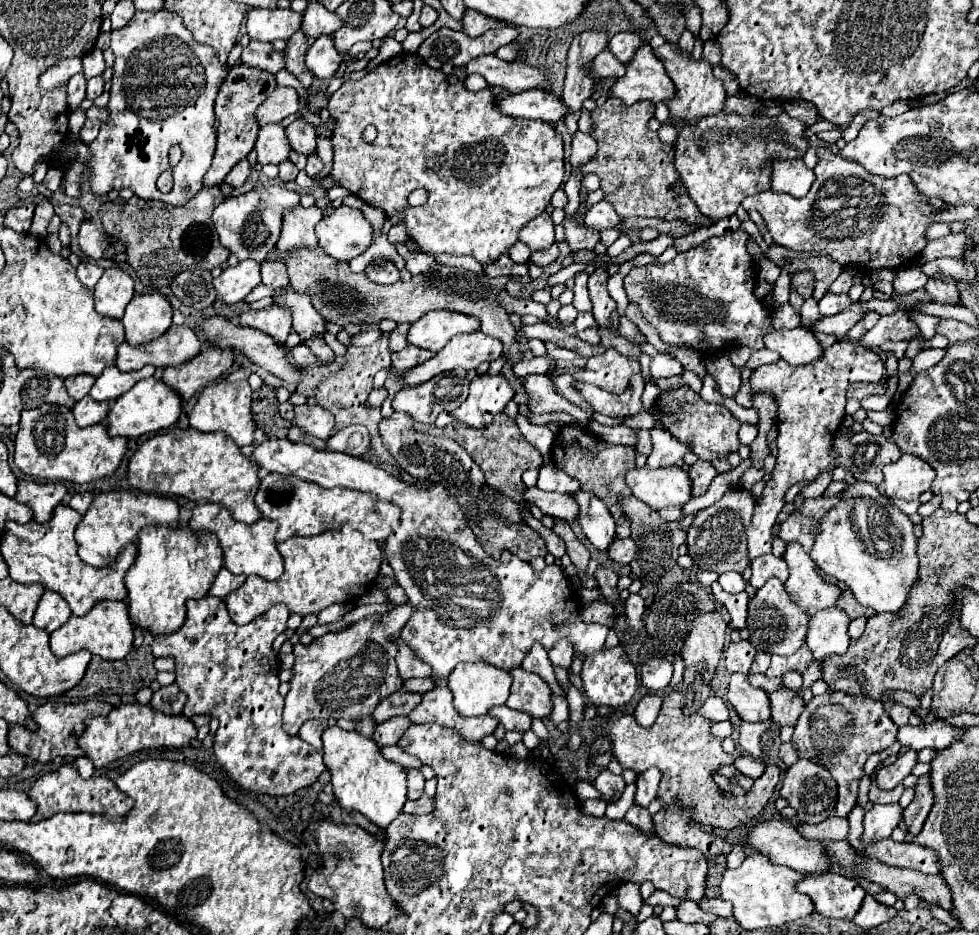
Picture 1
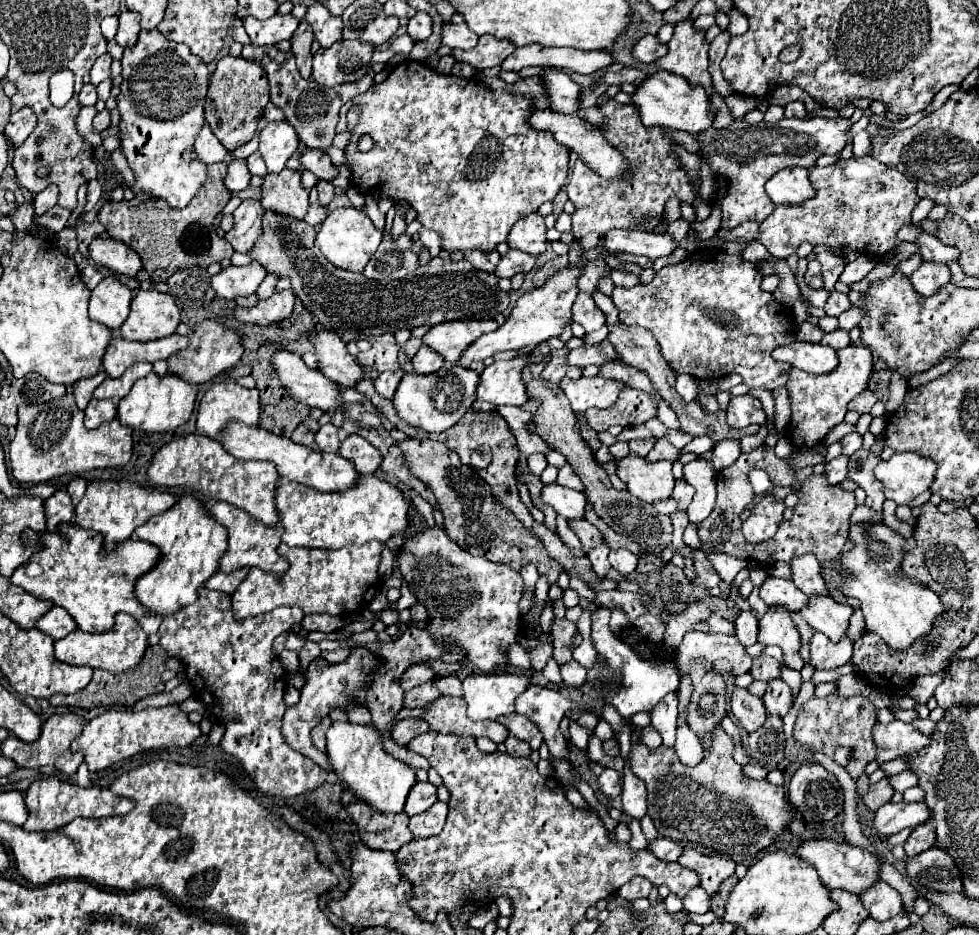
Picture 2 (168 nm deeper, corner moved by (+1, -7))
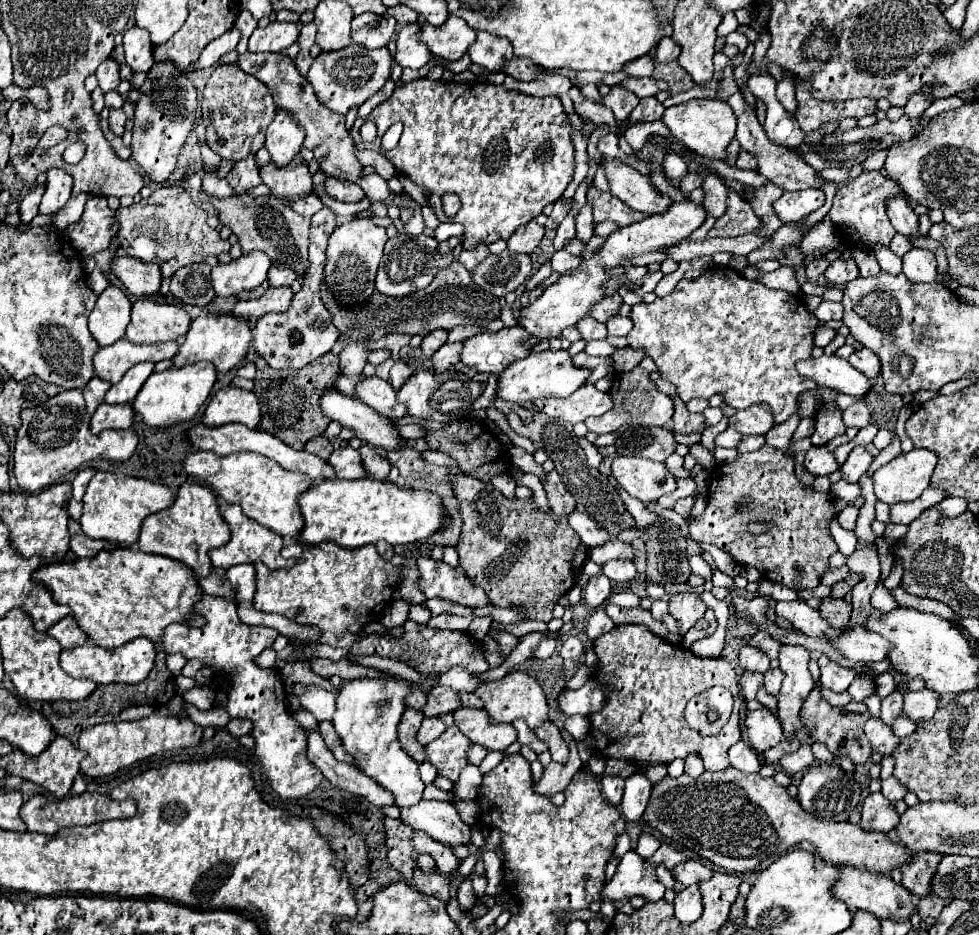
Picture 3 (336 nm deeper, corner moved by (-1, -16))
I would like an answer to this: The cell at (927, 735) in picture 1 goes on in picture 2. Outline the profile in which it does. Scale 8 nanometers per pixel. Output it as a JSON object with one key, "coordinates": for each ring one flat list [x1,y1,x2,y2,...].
{"coordinates":[[893,721,889,725,877,723,873,729,873,739,877,743,877,761,885,763,895,757,907,757,913,751,921,751,931,743,929,735,917,731,911,723]]}

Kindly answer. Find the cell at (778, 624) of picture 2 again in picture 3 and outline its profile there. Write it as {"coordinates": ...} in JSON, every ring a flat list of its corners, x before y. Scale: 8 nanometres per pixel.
{"coordinates":[[781,646,779,652,781,670,785,672,785,680,781,684,777,696,777,714,783,724,783,734,787,742,797,740,797,732,805,732,811,736,807,724,801,718,803,702,815,686,815,680,807,668,809,652,801,646]]}

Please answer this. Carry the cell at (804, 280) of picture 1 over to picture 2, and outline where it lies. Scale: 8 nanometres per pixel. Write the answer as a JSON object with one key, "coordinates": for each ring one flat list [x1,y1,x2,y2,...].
{"coordinates":[[811,261,808,263,807,271,805,271,805,283,811,289,821,289,823,287,823,279,821,279,821,265,819,261]]}

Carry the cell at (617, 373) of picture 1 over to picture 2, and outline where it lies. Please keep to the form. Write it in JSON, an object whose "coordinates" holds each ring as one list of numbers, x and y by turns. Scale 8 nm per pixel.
{"coordinates":[[581,377,581,379,563,379,561,389,567,395,571,409,577,411,587,411,589,407,599,407,607,409,613,403,617,403,619,393,621,393,623,381,615,379,603,379,603,377]]}

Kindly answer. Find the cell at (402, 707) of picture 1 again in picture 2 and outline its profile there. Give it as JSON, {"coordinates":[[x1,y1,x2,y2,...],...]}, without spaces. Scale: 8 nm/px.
{"coordinates":[[425,683,423,687,411,689,411,691,405,693,403,705,405,705,405,707,411,707,411,709,413,709,413,707,425,707,427,703,435,701,439,695,441,695,441,693,439,693,431,683]]}

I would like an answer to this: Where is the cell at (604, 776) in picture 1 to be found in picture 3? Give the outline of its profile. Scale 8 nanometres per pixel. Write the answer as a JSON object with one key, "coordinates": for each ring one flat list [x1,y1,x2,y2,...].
{"coordinates":[[603,776,603,778,601,778,603,796,605,796,613,806,619,806,619,804,621,804,623,786,625,786,625,780,619,778,619,776]]}

